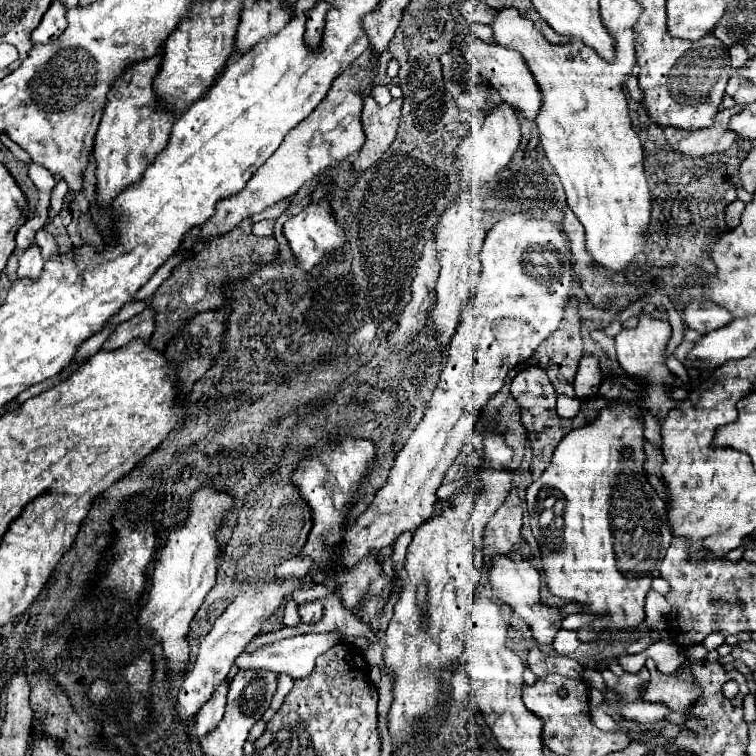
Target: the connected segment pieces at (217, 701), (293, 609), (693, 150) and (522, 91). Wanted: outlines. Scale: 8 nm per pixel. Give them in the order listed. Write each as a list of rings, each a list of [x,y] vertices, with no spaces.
[[[228,679],[222,681],[222,685],[214,691],[214,695],[202,705],[202,709],[194,717],[194,731],[198,737],[214,729],[216,723],[222,719],[224,707],[226,707],[226,693],[228,693]]]
[[[288,599],[286,607],[284,607],[284,623],[288,627],[298,627],[300,625],[300,615],[298,615],[298,605],[294,599]]]
[[[740,105],[732,109],[720,109],[712,127],[698,131],[676,131],[672,137],[666,139],[666,149],[686,157],[704,157],[726,151],[736,141],[736,135],[728,131],[726,125],[730,117],[736,115],[740,109]]]
[[[470,33],[470,35],[456,35],[452,41],[456,43],[456,47],[462,43],[460,51],[462,51],[466,63],[468,63],[476,73],[480,73],[482,79],[484,79],[488,85],[492,85],[506,103],[510,103],[514,109],[518,109],[522,117],[526,117],[526,119],[536,119],[536,115],[538,115],[538,111],[540,111],[540,105],[542,105],[542,103],[540,103],[540,89],[538,89],[532,73],[528,71],[526,61],[522,59],[522,55],[520,55],[518,51],[514,51],[514,49],[510,49],[510,47],[502,47],[502,45],[498,45],[498,43],[484,43],[484,41],[478,39],[474,33]]]

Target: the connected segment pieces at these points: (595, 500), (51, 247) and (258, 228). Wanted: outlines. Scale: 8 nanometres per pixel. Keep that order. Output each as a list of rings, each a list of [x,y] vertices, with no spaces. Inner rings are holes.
[[[612,401],[596,423],[570,431],[558,443],[552,465],[526,493],[548,591],[582,605],[582,613],[604,617],[578,631],[578,639],[586,645],[598,643],[596,649],[612,641],[612,635],[602,635],[606,631],[640,629],[650,581],[660,577],[660,565],[672,541],[666,503],[654,495],[644,473],[644,435],[638,415],[642,415],[638,407]]]
[[[40,229],[36,233],[36,243],[40,247],[40,253],[44,259],[52,259],[52,257],[58,257],[58,247],[56,247],[56,241],[52,237],[52,233]]]
[[[258,221],[252,227],[252,233],[256,237],[272,237],[274,235],[274,221]]]

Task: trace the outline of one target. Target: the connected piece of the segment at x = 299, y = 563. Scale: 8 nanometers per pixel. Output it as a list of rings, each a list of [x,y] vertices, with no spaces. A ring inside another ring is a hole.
[[[294,557],[294,559],[288,559],[284,561],[278,569],[276,569],[276,577],[290,577],[290,575],[306,575],[312,567],[312,559],[310,557]]]

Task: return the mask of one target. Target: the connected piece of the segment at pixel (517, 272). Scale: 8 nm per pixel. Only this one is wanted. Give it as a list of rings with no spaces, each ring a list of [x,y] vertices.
[[[522,213],[504,217],[488,233],[480,253],[480,261],[482,275],[476,289],[472,291],[470,301],[464,307],[462,323],[452,343],[448,345],[448,359],[440,373],[438,387],[434,389],[422,421],[412,431],[408,443],[400,449],[386,485],[378,491],[368,509],[346,529],[340,559],[336,561],[336,565],[342,569],[354,567],[354,563],[360,563],[366,555],[378,553],[380,549],[392,545],[400,533],[414,531],[430,519],[436,503],[436,489],[440,487],[446,469],[458,457],[468,435],[474,431],[474,425],[488,399],[502,389],[508,371],[514,369],[516,363],[526,361],[536,351],[536,347],[558,329],[558,323],[562,321],[564,307],[568,305],[576,281],[572,277],[572,253],[568,235],[552,221],[532,219]]]

